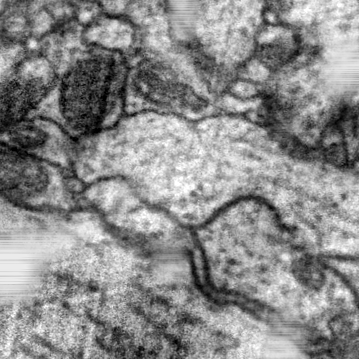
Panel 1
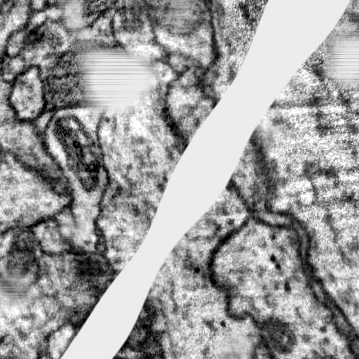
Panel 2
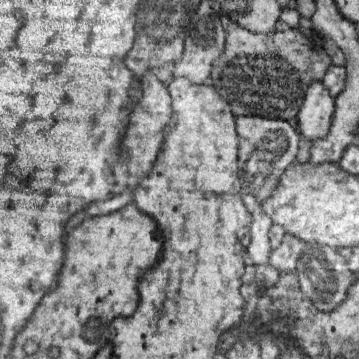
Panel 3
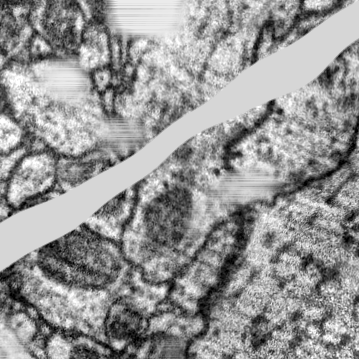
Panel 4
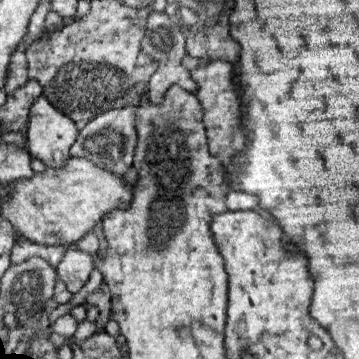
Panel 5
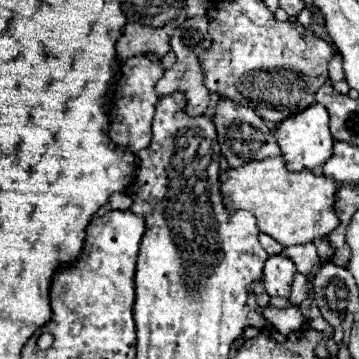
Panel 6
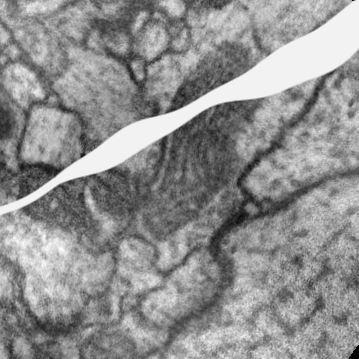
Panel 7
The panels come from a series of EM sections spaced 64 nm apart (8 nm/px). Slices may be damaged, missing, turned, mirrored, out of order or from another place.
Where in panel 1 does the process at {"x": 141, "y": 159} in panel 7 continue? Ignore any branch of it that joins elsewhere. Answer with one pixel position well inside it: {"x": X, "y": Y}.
{"x": 225, "y": 13}

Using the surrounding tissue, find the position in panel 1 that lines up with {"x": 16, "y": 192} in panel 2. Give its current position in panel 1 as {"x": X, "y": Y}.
{"x": 220, "y": 41}

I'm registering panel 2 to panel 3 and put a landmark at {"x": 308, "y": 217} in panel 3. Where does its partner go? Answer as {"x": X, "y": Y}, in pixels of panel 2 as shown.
{"x": 29, "y": 203}

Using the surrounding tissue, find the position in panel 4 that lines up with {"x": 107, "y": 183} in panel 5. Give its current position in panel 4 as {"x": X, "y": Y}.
{"x": 107, "y": 145}

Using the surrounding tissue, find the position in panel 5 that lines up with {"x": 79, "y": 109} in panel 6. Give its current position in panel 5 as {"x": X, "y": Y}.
{"x": 279, "y": 109}

